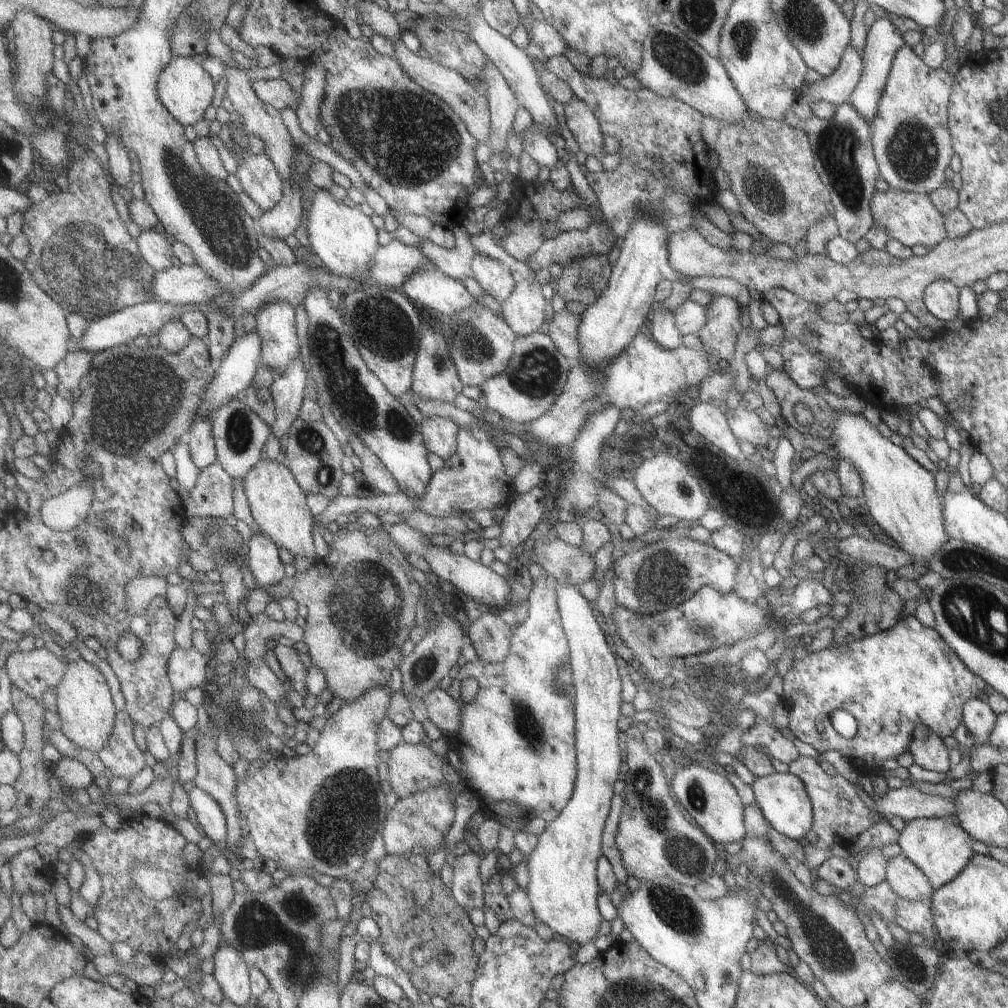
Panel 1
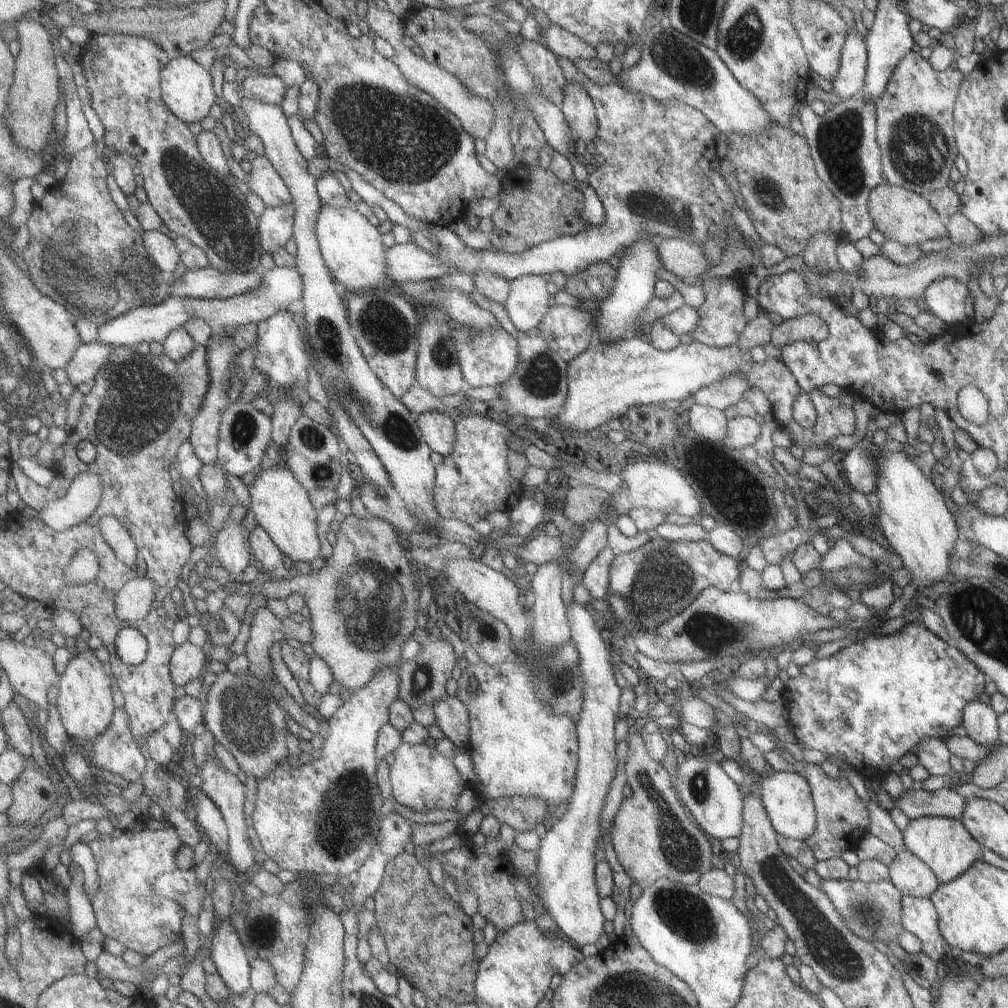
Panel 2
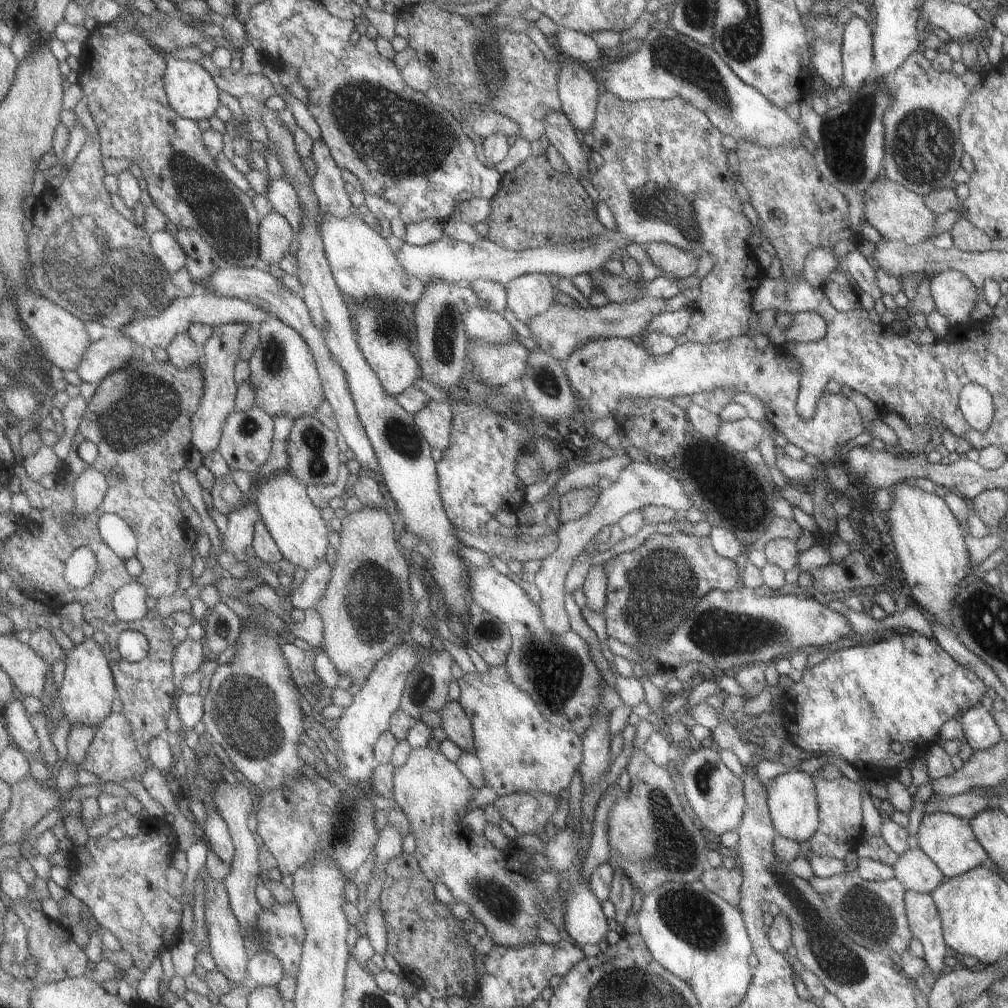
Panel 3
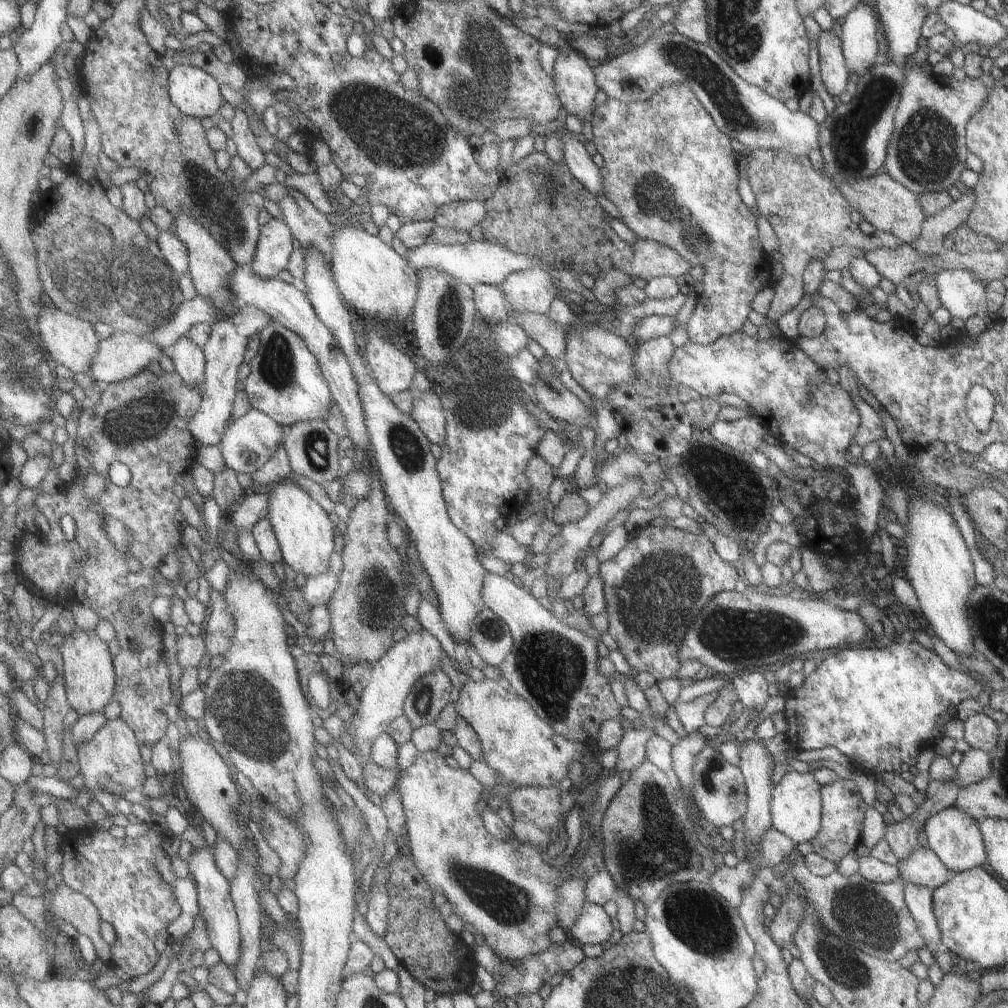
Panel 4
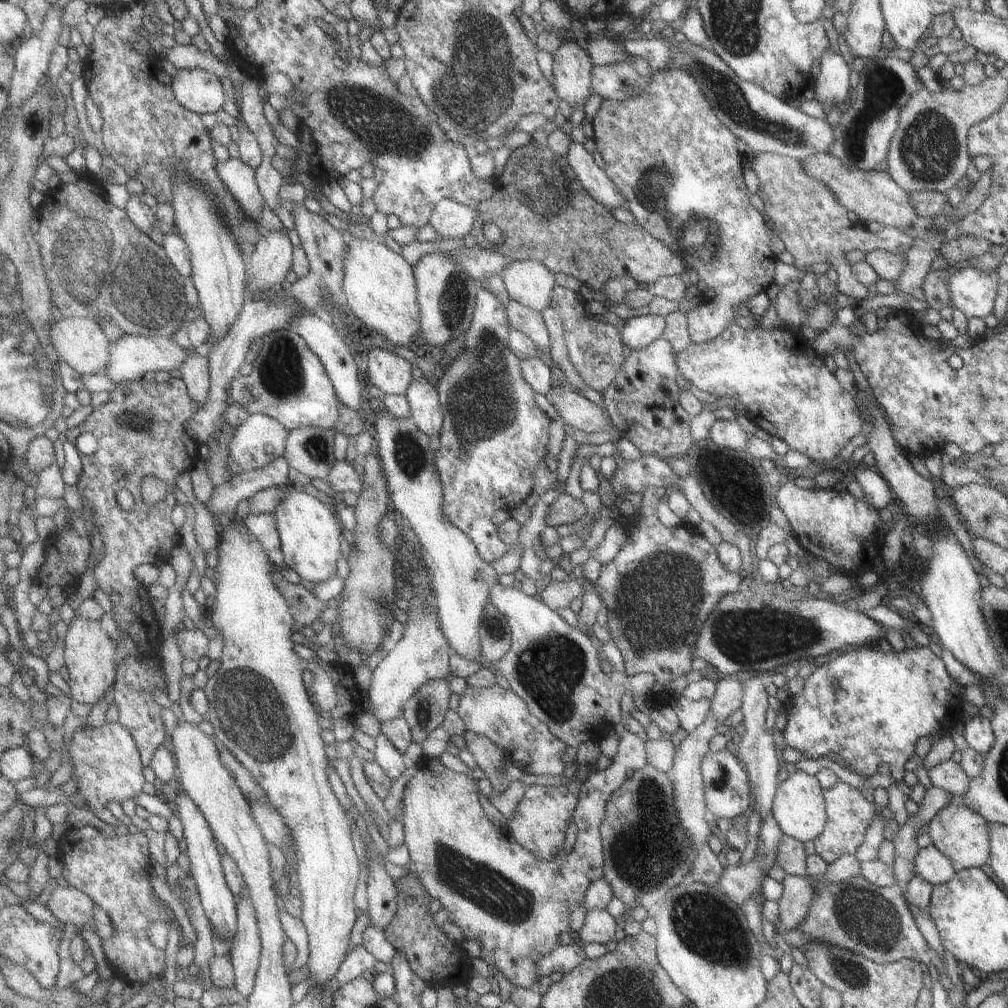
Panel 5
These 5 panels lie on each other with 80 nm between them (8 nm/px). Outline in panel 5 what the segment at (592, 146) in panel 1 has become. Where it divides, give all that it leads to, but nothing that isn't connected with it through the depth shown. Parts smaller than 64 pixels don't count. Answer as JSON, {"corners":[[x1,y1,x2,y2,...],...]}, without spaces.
{"corners":[[561,41,551,53,553,86,559,100,567,102,572,108,583,104,590,96,590,72,592,64,587,53,574,41]]}

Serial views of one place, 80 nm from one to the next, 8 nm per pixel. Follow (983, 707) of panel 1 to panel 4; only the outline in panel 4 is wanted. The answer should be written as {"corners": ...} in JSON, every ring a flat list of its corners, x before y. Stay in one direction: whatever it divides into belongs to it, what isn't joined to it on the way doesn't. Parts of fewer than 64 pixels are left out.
{"corners":[[975,714,962,721,963,740,971,749,990,751,997,742,998,726,986,714]]}

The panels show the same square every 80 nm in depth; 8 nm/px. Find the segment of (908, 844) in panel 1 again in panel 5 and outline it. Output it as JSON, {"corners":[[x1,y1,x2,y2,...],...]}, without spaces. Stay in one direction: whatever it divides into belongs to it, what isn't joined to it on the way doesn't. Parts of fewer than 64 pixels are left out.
{"corners":[[957,801,947,803,927,824,927,836,943,856,946,856,955,869,980,867,986,864,989,852,988,822,975,811]]}

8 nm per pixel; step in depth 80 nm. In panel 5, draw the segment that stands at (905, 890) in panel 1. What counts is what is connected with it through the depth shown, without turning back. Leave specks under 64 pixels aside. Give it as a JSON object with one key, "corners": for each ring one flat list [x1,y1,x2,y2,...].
{"corners":[[933,845,920,848,913,859,914,875,923,878,932,885,949,880,955,874,955,866]]}

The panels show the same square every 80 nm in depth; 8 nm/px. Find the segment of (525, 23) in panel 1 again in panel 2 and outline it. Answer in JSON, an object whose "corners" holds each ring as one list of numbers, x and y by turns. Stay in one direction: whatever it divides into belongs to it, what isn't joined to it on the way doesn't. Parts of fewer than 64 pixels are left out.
{"corners":[[557,25,543,27,540,42,547,50,553,52,558,58,567,58,569,61,575,58,590,59,595,57,595,49,579,38,559,28]]}

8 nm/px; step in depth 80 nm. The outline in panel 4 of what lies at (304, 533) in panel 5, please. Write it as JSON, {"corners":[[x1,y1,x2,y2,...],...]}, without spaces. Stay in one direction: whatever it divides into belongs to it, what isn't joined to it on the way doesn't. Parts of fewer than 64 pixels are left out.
{"corners":[[292,478,273,484,273,490,269,494,270,505,267,517,274,526,283,553,283,561,305,578,329,572,329,560,331,554,335,552,336,523,329,518,323,505]]}

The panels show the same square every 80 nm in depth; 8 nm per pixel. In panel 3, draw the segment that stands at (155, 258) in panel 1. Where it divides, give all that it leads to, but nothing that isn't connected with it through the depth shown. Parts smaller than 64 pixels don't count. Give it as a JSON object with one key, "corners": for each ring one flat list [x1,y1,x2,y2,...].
{"corners":[[172,228,165,231,155,231,151,236,152,247,168,271,174,273,186,266,185,249,179,244]]}

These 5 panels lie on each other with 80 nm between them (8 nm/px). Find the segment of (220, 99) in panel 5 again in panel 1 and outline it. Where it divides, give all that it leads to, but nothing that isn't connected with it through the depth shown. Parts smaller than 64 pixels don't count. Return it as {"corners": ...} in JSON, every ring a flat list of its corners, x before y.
{"corners":[[175,57,159,78,158,94,163,106,167,108,177,122,183,126,197,124,205,116,207,108,215,98,215,80,207,70,201,68,192,57]]}

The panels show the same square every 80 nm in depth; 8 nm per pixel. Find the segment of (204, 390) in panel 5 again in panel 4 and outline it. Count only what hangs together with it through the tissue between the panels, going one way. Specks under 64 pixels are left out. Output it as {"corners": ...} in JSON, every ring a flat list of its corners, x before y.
{"corners":[[185,335,171,347,170,357,186,383,202,388,206,381,206,356,198,344]]}

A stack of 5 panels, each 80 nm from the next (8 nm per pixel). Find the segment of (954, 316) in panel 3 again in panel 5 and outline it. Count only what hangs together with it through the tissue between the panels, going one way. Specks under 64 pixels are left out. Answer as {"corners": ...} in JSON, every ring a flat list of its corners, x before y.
{"corners":[[975,267,954,270,946,278,951,308,961,311,965,318,985,318,992,314,999,281,996,271,986,273]]}

